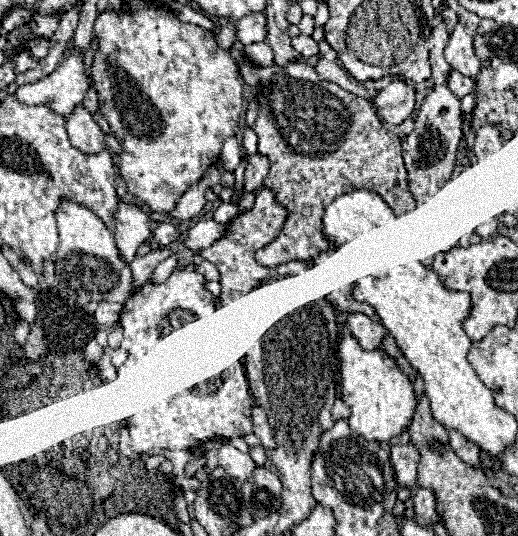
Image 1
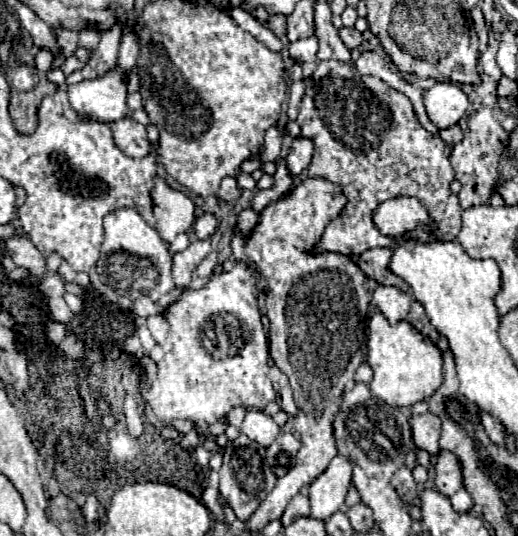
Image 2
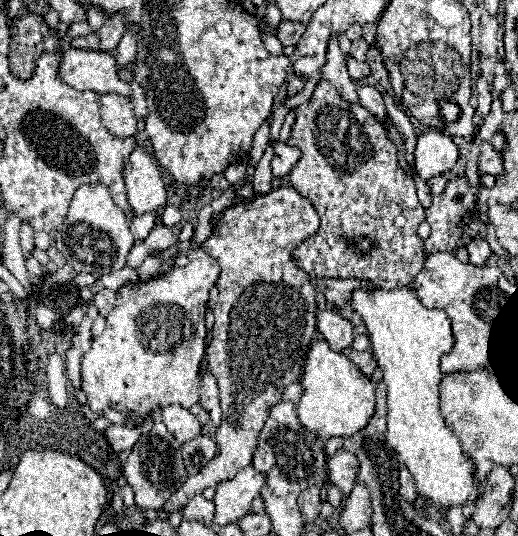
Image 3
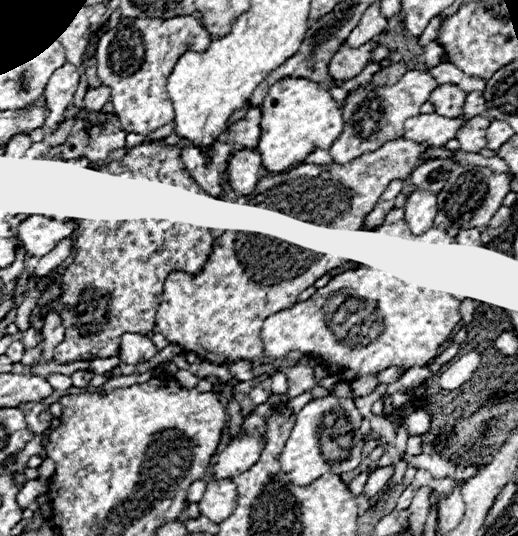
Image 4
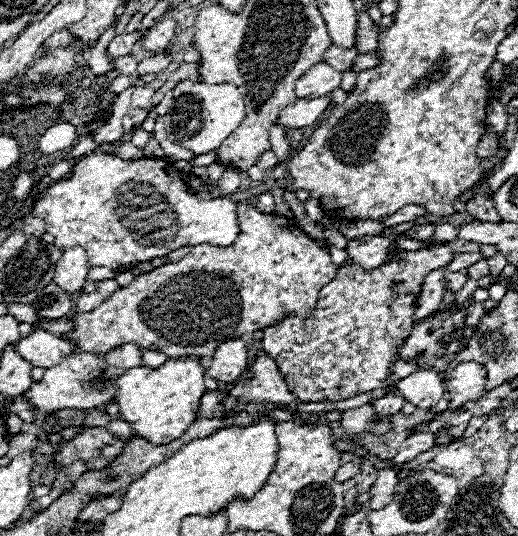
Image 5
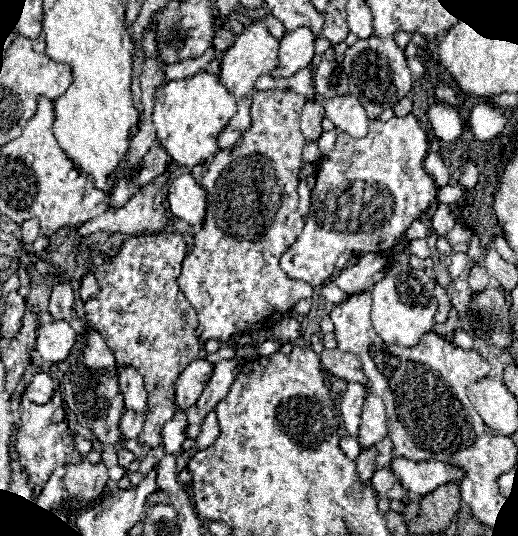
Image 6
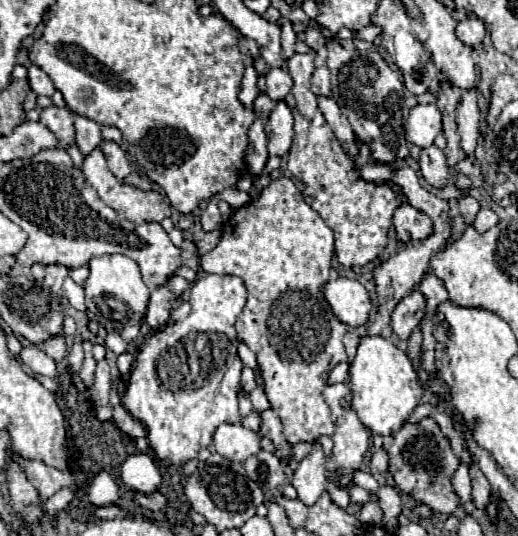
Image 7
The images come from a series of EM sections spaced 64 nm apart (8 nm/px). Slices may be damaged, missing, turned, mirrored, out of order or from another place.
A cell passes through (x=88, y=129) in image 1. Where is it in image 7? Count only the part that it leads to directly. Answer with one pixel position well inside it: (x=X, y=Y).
(x=125, y=199)

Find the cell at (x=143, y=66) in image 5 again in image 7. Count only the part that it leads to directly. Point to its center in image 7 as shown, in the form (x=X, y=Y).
(x=56, y=350)

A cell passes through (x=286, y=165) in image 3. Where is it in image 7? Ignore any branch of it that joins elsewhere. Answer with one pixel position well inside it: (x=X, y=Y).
(x=279, y=127)

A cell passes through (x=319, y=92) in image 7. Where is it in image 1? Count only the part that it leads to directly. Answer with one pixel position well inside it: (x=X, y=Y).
(x=306, y=46)

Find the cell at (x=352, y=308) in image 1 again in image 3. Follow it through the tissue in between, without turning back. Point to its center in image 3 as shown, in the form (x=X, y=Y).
(x=338, y=291)

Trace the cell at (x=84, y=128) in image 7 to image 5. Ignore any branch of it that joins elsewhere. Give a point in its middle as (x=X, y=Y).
(x=370, y=60)

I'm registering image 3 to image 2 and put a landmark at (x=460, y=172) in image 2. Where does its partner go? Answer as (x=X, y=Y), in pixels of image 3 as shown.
(x=431, y=220)

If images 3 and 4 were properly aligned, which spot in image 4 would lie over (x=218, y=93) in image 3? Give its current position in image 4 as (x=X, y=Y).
(x=136, y=436)

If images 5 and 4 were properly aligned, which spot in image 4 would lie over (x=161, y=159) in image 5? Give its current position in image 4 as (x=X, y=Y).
(x=353, y=377)

